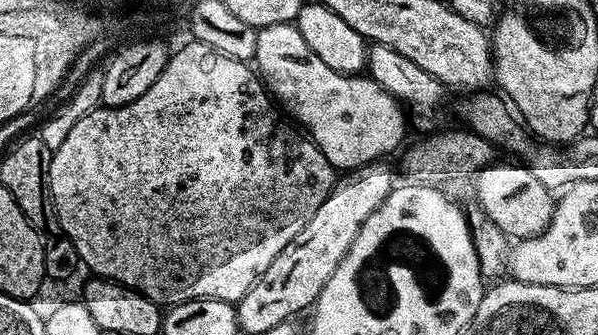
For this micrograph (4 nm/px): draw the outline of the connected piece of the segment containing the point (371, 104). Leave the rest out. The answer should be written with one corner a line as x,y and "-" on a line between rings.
274,23
257,29
254,64
267,91
307,132
335,170
363,168
403,147
407,116
403,105
369,75
346,76
316,58
295,23

